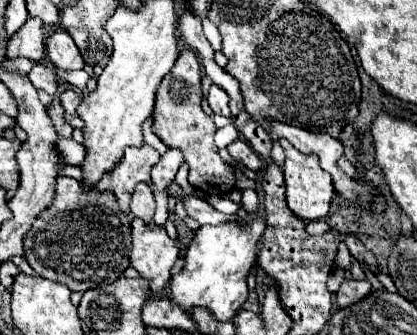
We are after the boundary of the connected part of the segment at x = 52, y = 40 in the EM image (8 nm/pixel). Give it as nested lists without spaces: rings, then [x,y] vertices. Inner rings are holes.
[[[64,29],[62,31],[56,31],[56,33],[52,33],[48,37],[46,53],[48,53],[50,61],[56,65],[56,69],[60,73],[84,69],[84,59],[80,55],[74,39]]]

